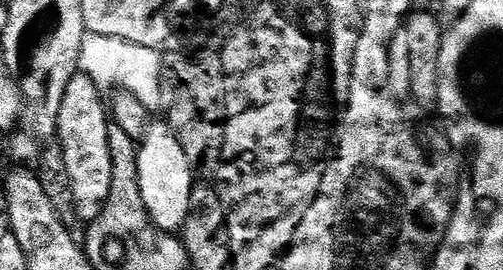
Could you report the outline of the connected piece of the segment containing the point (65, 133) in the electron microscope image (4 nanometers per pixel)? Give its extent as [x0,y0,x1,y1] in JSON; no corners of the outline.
[56,75,112,223]

